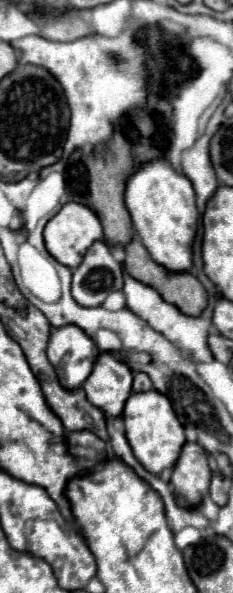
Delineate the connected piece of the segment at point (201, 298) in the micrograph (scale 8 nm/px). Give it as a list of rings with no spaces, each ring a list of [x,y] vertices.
[[[134,238],[128,246],[126,246],[126,262],[124,262],[126,272],[134,278],[140,280],[142,284],[154,288],[168,304],[174,304],[182,314],[186,316],[200,316],[202,310],[208,306],[208,294],[204,290],[204,286],[200,284],[200,280],[192,274],[174,274],[168,272],[166,268],[162,268],[160,264],[156,264],[150,254],[146,252],[146,248],[142,246],[142,242],[138,238]]]

